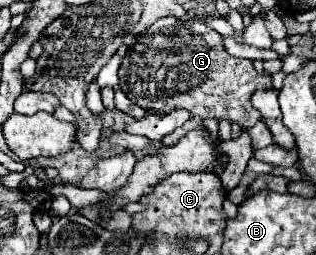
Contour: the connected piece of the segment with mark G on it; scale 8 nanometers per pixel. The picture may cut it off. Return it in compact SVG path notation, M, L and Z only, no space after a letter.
M175 17L159 19L145 33L127 37L127 53L119 67L119 81L121 91L149 113L165 115L175 109L193 113L191 121L161 139L165 147L175 145L187 131L205 129L203 119L207 117L217 121L227 119L239 123L243 129L252 127L262 117L252 107L251 95L257 89L271 89L271 77L257 73L249 59L229 55L221 35L205 21L181 21Z

